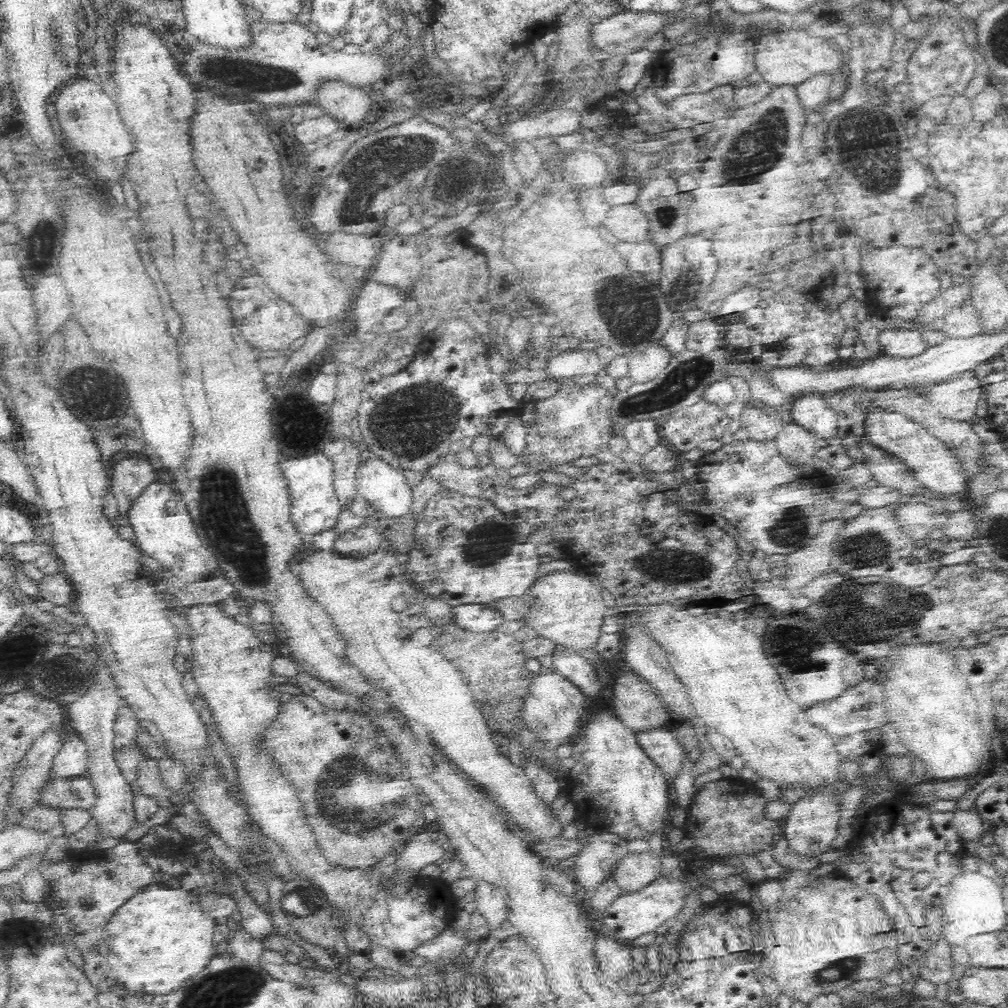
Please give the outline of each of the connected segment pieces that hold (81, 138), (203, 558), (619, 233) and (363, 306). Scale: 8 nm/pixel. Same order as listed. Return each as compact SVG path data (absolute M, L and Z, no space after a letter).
M78 79L78 82L60 88L56 96L51 105L54 118L60 120L60 130L66 134L71 146L74 144L71 150L86 154L86 162L100 170L96 172L100 180L120 184L128 172L128 156L136 152L136 140L134 134L126 134L124 120L120 117L118 105L110 96L107 86L98 80L88 82L87 79Z
M156 478L148 488L144 488L144 492L134 500L128 516L136 546L145 555L155 558L178 585L206 581L221 572L218 559L201 541L181 495L170 487L169 481Z
M636 203L614 206L608 212L606 228L620 240L620 242L644 242L648 219L645 212Z
M370 280L357 297L354 319L362 330L377 329L394 308L404 306L406 300L412 298L411 288L387 286Z

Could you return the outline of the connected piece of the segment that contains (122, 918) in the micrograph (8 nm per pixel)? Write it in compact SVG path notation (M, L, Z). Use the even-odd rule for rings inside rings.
M154 884L148 886L144 892L140 892L134 900L120 906L108 926L105 926L104 931L110 938L106 940L110 942L107 944L110 946L110 958L122 962L120 966L116 966L116 968L122 968L122 974L120 974L122 978L118 978L119 982L126 984L126 988L130 988L128 994L139 994L149 999L176 992L186 980L194 978L208 966L208 962L219 950L212 943L212 938L214 938L212 934L216 926L218 924L215 920L209 917L198 904L198 896L180 888L167 888L164 885Z

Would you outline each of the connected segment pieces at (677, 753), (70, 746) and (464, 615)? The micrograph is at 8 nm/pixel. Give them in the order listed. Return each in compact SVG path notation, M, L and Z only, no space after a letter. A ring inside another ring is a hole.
M672 727L654 728L636 733L636 737L644 753L664 772L670 783L680 776L684 760L692 758L676 739Z
M74 731L64 735L62 749L53 761L54 776L64 779L83 777L88 768L89 755L86 744Z
M465 604L453 607L453 620L461 634L493 632L504 622L504 616L494 606Z

